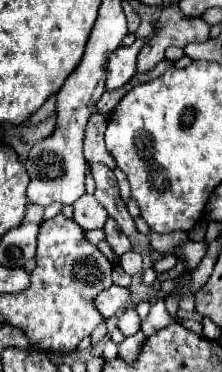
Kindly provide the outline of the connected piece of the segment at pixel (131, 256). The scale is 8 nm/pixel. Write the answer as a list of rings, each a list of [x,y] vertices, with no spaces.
[[[128,251],[120,257],[120,265],[122,269],[128,273],[128,275],[138,275],[144,271],[144,263],[142,263],[142,257],[138,251]]]

